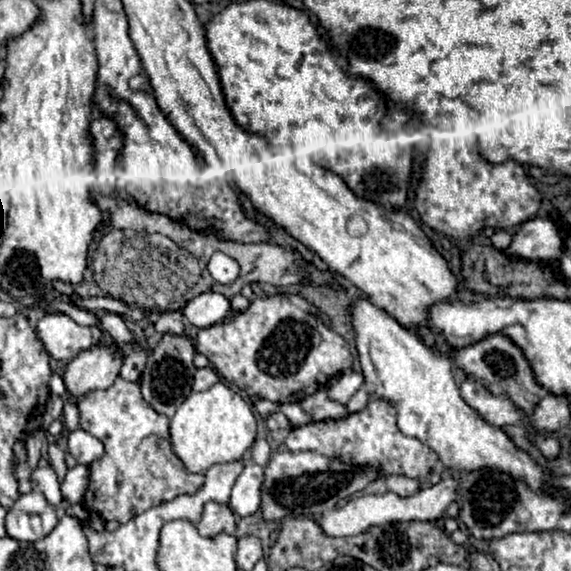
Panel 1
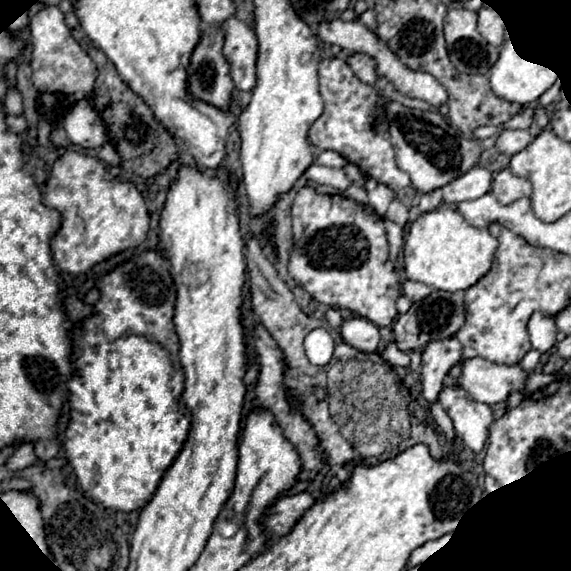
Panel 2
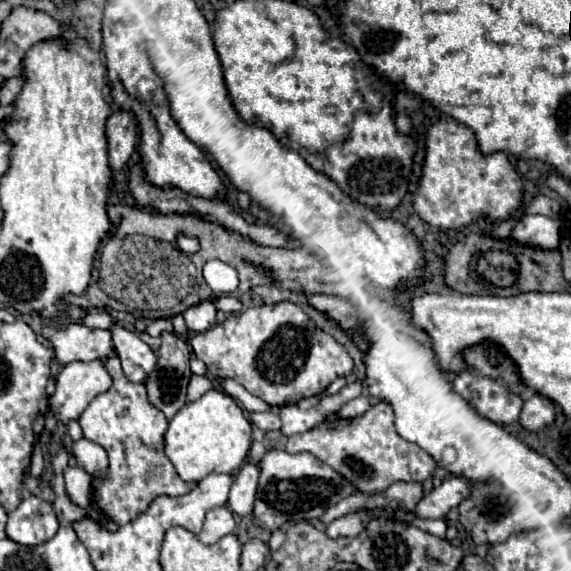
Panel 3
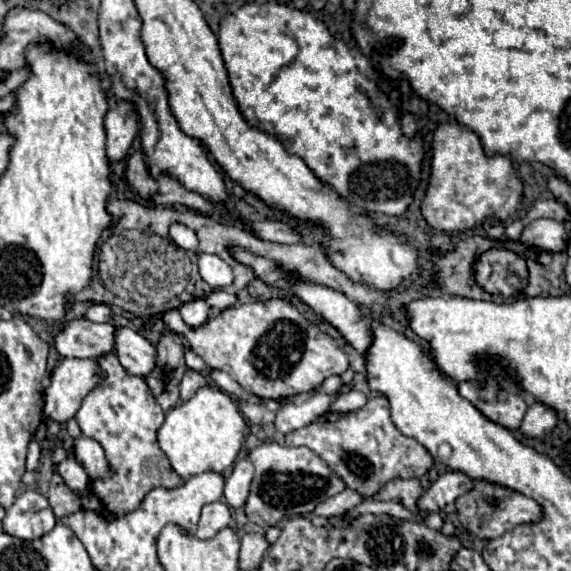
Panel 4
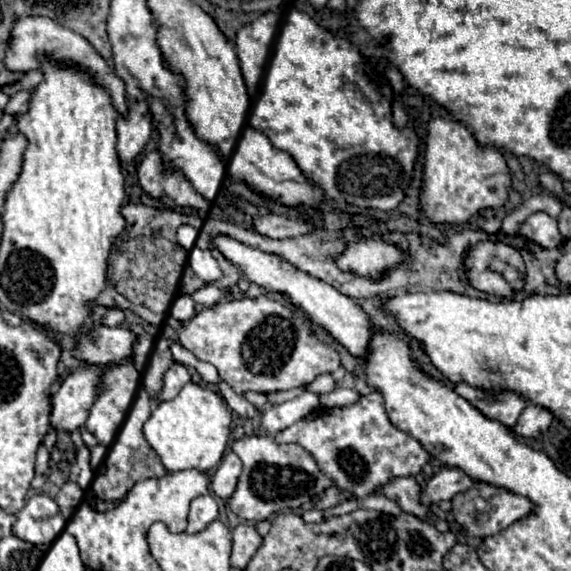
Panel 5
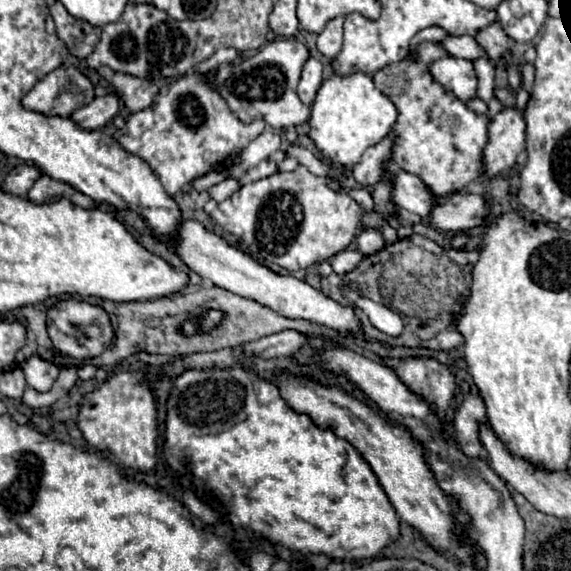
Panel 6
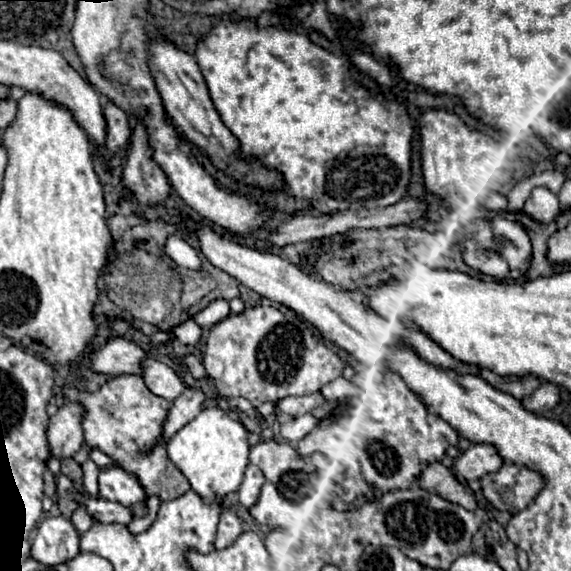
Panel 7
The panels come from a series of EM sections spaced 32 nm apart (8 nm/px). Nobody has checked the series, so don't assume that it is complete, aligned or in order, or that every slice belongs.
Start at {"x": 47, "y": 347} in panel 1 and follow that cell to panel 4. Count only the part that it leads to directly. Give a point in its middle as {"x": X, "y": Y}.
{"x": 77, "y": 339}

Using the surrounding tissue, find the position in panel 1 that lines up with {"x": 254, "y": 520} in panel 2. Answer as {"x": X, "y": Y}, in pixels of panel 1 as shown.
{"x": 125, "y": 108}

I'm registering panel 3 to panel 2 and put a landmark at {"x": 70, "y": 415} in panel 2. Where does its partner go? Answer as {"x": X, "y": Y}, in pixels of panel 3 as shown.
{"x": 325, "y": 33}

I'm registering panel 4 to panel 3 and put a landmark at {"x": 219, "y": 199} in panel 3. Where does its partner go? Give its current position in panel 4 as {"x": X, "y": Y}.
{"x": 215, "y": 194}

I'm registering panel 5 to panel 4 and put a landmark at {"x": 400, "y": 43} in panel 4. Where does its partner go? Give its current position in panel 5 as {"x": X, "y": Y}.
{"x": 390, "y": 38}

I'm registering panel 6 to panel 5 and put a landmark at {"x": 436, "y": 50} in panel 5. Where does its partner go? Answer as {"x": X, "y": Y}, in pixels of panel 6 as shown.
{"x": 156, "y": 533}

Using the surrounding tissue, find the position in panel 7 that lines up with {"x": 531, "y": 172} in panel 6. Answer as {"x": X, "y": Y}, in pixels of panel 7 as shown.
{"x": 42, "y": 395}

